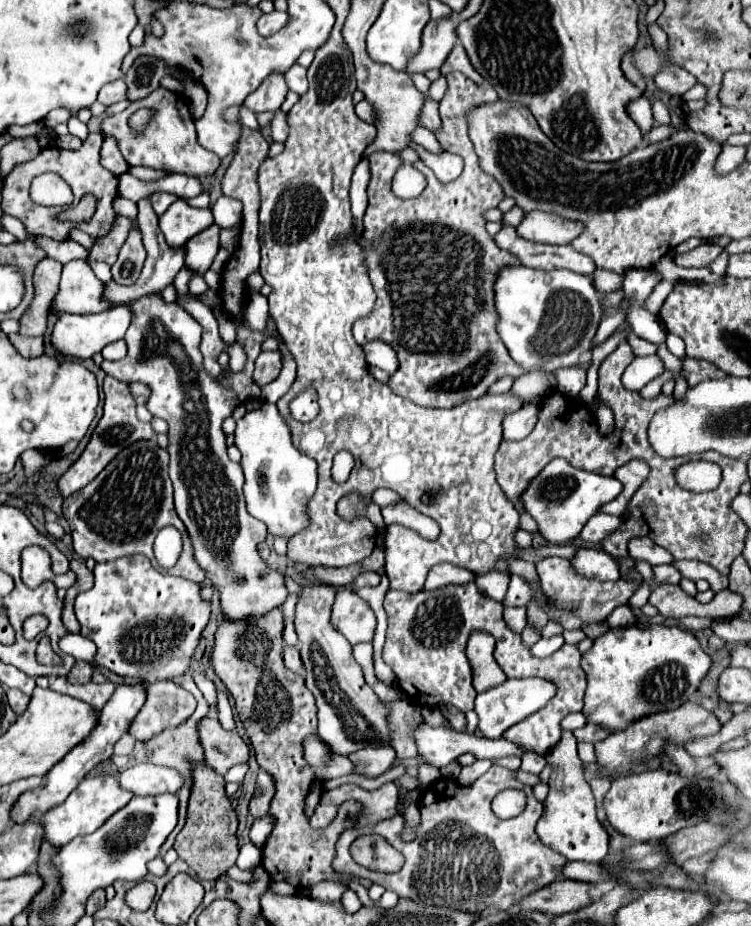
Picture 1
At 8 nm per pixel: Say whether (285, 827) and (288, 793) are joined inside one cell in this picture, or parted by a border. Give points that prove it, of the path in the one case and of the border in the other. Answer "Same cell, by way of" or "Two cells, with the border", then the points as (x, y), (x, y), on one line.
Same cell, by way of (293, 820)

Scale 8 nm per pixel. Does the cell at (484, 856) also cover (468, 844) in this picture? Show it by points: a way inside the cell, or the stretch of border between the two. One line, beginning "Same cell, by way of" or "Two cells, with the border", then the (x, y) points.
Same cell, by way of (477, 845)

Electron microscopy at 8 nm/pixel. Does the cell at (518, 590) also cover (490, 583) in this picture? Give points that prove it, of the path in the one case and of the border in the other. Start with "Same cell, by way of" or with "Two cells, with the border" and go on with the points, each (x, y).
Two cells, with the border (502, 603), (504, 600), (504, 595), (507, 593), (509, 587), (510, 575)

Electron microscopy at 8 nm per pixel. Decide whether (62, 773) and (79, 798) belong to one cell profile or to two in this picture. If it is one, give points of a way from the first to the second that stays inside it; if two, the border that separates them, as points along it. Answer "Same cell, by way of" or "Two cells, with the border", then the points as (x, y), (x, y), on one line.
Two cells, with the border (41, 814), (64, 802), (67, 796), (79, 785), (79, 782), (87, 777)

